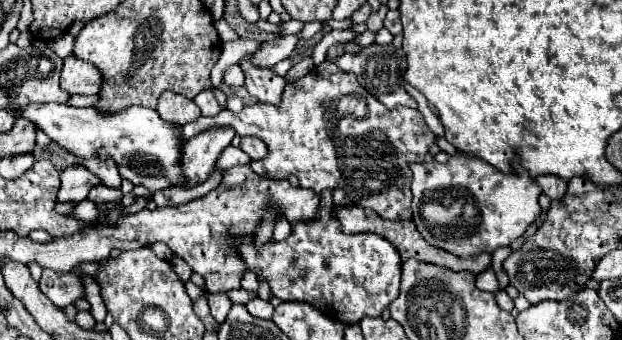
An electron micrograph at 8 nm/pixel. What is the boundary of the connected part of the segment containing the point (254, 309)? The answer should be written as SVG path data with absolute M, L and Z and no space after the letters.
M260 297L252 299L252 301L246 305L246 309L248 309L248 313L250 313L252 317L258 317L258 319L272 319L272 313L274 313L272 303L262 301Z

